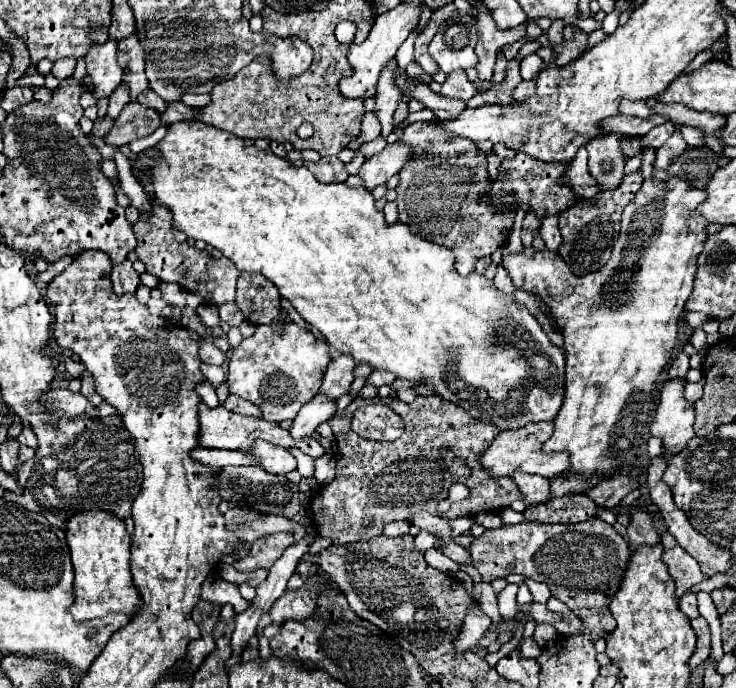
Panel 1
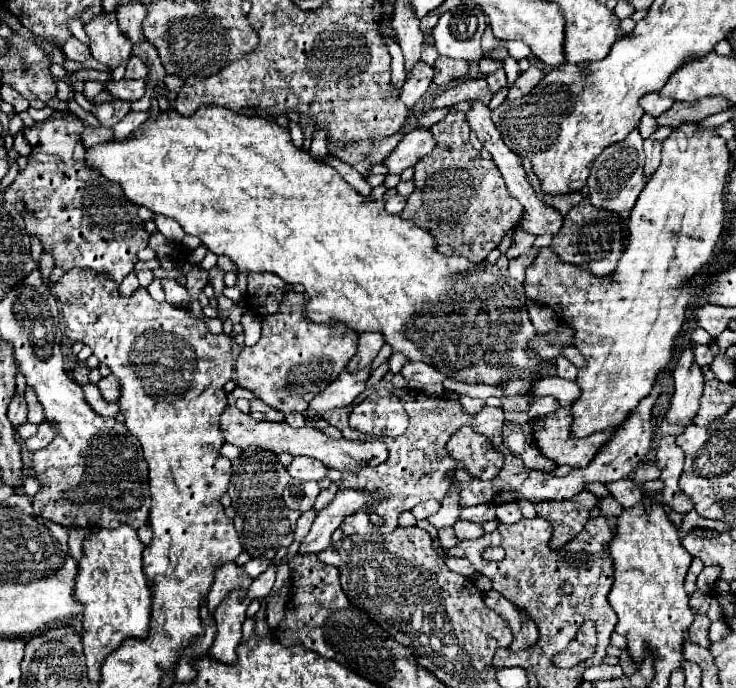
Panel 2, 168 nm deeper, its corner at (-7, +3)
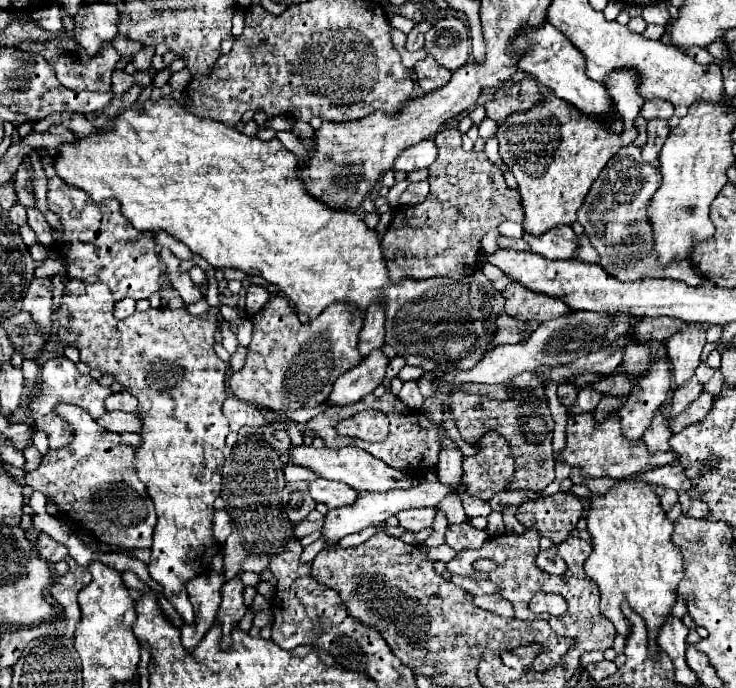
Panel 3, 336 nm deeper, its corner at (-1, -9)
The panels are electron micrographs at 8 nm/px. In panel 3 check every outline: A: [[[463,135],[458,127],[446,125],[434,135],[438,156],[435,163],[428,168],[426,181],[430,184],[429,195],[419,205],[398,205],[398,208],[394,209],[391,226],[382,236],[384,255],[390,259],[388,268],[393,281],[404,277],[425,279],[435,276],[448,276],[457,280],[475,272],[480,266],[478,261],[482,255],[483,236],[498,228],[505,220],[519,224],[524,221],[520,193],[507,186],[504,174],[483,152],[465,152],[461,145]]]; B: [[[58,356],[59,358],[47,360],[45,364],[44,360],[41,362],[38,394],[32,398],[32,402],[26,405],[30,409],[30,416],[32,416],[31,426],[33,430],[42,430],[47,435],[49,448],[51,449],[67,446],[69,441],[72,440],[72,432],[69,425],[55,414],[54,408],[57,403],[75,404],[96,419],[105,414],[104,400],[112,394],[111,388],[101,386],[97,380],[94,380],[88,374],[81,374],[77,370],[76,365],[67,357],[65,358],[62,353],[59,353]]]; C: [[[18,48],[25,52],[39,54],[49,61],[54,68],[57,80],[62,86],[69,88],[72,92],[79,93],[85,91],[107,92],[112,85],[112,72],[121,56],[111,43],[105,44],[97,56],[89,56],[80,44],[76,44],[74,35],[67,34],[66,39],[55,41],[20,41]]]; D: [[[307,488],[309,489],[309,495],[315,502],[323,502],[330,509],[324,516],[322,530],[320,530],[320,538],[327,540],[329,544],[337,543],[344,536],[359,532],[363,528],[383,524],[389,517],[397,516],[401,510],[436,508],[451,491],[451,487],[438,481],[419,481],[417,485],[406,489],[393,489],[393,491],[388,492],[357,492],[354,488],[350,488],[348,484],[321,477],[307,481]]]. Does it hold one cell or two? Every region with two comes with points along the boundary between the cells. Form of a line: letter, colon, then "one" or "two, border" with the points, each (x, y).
A: one
B: one
C: one
D: two, border (358, 492), (350, 503), (330, 509)

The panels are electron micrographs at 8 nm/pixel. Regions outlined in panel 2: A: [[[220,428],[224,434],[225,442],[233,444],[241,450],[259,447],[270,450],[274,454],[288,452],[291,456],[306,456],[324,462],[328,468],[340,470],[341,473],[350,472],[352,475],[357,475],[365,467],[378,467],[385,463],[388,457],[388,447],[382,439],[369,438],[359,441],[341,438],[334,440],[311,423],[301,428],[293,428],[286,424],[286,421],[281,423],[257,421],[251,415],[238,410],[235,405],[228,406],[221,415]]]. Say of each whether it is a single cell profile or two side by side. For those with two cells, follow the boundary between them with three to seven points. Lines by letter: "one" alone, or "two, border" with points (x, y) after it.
A: one

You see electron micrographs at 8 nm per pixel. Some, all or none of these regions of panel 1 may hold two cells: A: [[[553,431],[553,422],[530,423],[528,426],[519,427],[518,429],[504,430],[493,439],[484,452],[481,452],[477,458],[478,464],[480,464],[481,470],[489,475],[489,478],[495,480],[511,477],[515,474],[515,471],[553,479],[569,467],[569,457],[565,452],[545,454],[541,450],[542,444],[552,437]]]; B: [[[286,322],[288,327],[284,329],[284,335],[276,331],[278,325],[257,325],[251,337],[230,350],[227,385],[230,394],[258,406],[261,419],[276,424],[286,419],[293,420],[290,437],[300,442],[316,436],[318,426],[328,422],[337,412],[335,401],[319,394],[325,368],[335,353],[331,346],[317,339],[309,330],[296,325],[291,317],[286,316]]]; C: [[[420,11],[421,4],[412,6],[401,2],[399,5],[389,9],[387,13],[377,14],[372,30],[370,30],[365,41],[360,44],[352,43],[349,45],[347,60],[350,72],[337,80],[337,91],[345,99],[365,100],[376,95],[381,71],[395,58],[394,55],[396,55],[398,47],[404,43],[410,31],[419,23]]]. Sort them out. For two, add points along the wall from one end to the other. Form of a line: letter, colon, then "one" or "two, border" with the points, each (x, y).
A: one
B: two, border (318, 394), (312, 397), (292, 419)
C: one

